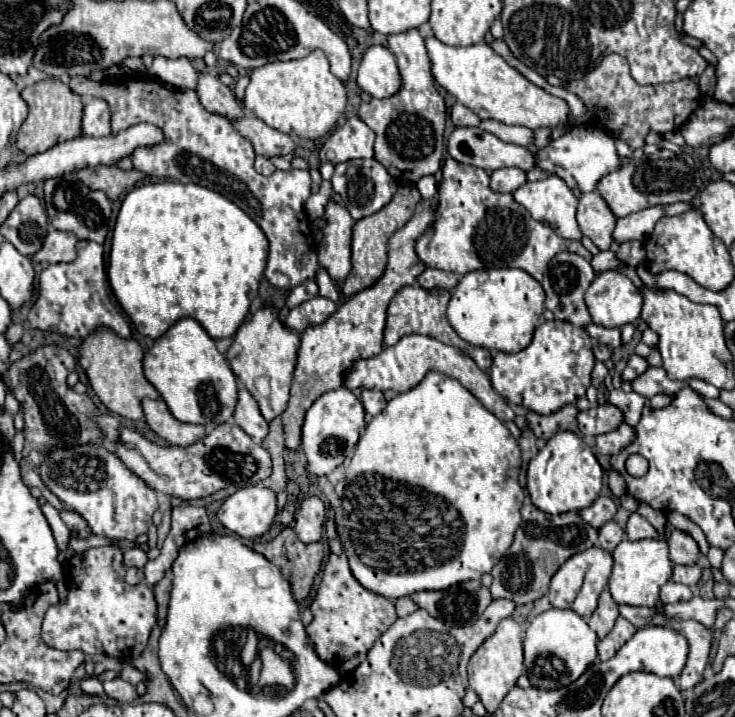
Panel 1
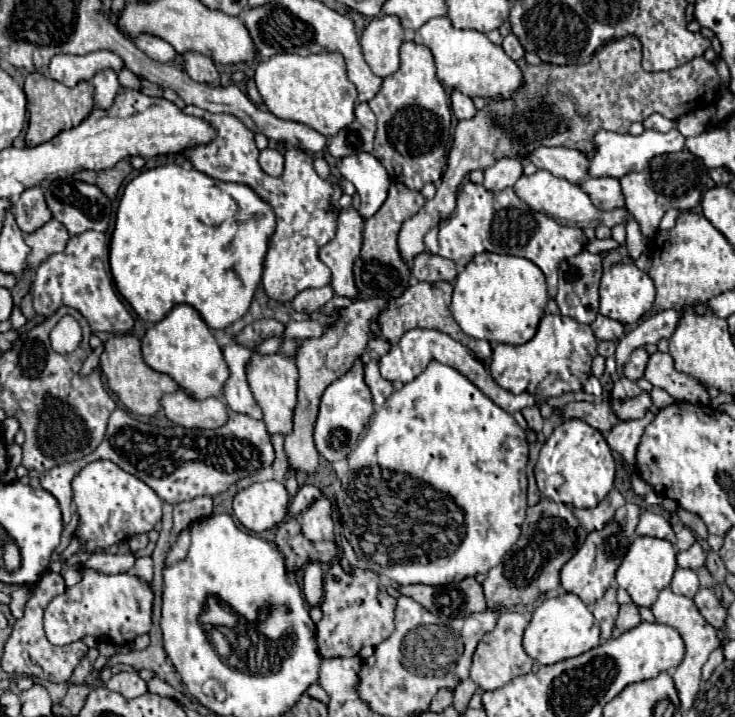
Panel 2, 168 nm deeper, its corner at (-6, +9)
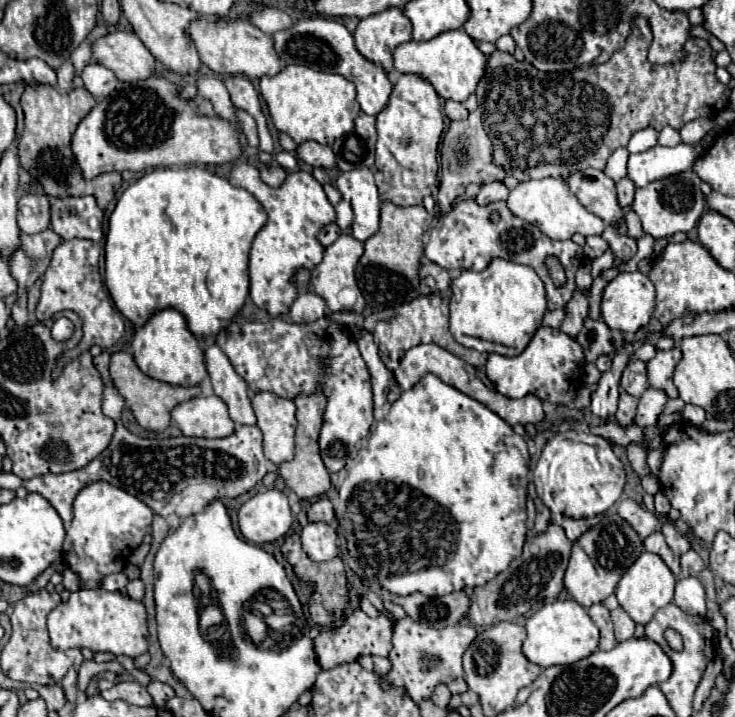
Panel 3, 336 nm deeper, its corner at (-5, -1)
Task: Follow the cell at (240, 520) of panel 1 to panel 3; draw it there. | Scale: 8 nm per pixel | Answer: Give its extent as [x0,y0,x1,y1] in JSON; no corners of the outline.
[239,489,293,545]

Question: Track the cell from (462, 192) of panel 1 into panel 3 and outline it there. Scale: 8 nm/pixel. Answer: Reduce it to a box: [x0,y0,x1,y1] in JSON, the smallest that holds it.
[425,199,583,311]

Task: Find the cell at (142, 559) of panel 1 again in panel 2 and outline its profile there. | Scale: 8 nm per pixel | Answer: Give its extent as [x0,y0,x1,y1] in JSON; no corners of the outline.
[80,553,136,573]

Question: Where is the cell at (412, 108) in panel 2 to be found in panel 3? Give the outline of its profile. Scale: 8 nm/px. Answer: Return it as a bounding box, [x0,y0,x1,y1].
[373,75,443,207]

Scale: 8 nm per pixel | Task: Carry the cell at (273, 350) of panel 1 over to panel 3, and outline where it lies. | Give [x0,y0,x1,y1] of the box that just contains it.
[251,391,295,465]

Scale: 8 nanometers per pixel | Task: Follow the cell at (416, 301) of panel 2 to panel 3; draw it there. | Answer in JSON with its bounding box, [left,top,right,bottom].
[363,291,487,367]

